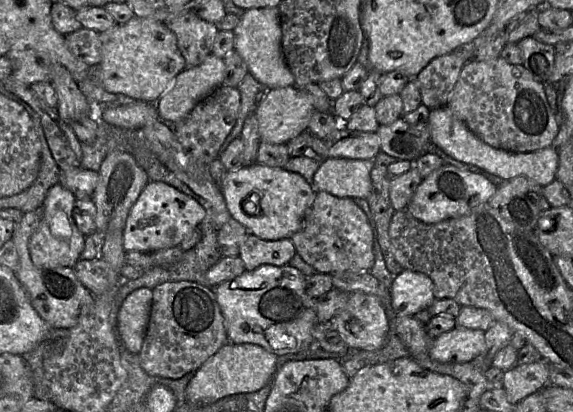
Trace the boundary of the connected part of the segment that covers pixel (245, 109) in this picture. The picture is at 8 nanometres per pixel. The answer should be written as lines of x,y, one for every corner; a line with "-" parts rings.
248,72
237,86
237,89
240,93
240,108
238,116
235,125
219,149
219,158
220,154
228,147
232,140
240,136
245,119
256,108
256,94
260,91
267,92
270,88
260,83

